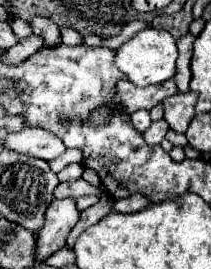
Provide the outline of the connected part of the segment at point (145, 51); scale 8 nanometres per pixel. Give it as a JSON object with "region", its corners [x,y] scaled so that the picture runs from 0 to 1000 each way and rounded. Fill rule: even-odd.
{"region":[[[701,100],[682,115],[645,123],[616,152],[597,152],[550,190],[550,249],[654,323],[777,309],[777,301],[815,294],[834,271],[834,227],[844,227],[834,145],[796,115],[730,108],[730,100]]]}

